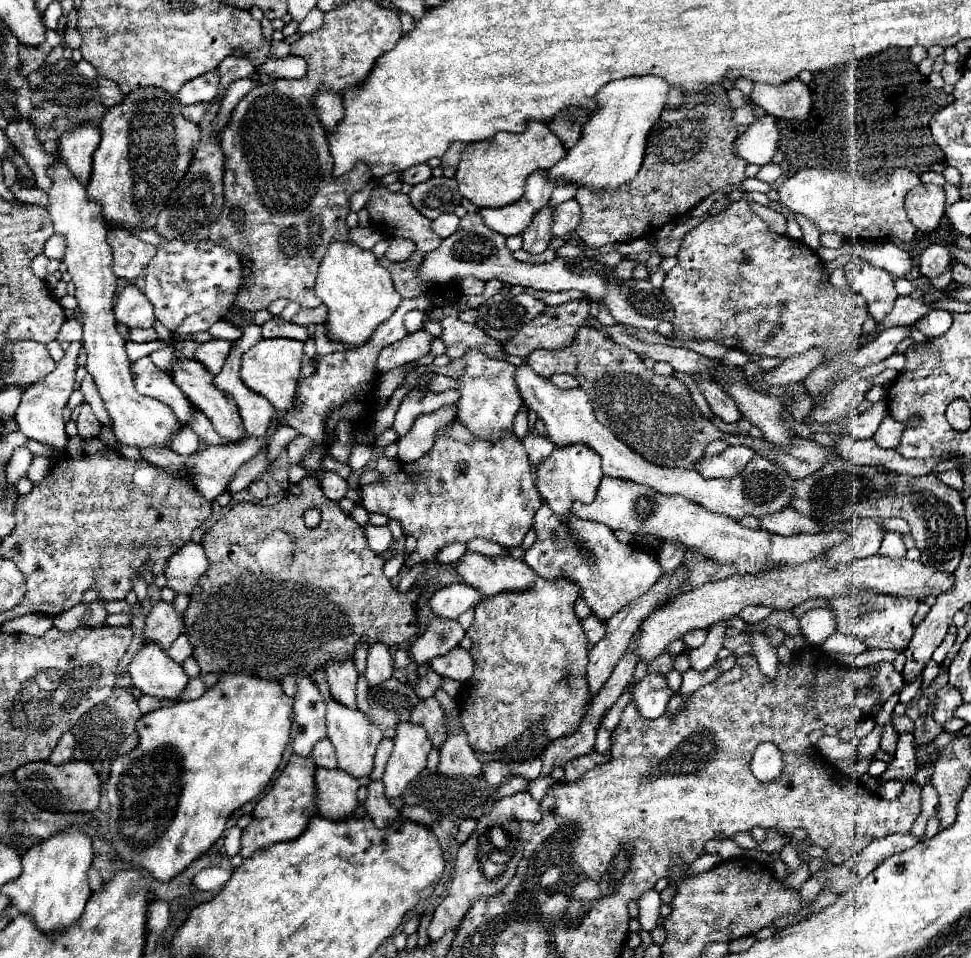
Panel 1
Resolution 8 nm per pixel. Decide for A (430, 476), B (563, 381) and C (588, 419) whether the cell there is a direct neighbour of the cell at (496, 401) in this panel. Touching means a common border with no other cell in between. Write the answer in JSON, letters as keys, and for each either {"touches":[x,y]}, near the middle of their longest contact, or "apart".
{"A":{"touches":[477,435]},"B":"apart","C":{"touches":[517,386]}}

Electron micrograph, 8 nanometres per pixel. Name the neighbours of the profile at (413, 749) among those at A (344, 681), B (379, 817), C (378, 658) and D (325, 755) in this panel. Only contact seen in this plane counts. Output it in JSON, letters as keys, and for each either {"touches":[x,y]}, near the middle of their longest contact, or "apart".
{"A":"apart","B":{"touches":[383,790]},"C":"apart","D":"apart"}

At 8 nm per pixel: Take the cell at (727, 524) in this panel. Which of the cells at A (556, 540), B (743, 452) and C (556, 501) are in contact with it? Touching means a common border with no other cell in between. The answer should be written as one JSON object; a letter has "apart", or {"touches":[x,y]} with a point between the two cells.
{"A":{"touches":[592,520]},"B":"apart","C":{"touches":[586,502]}}

